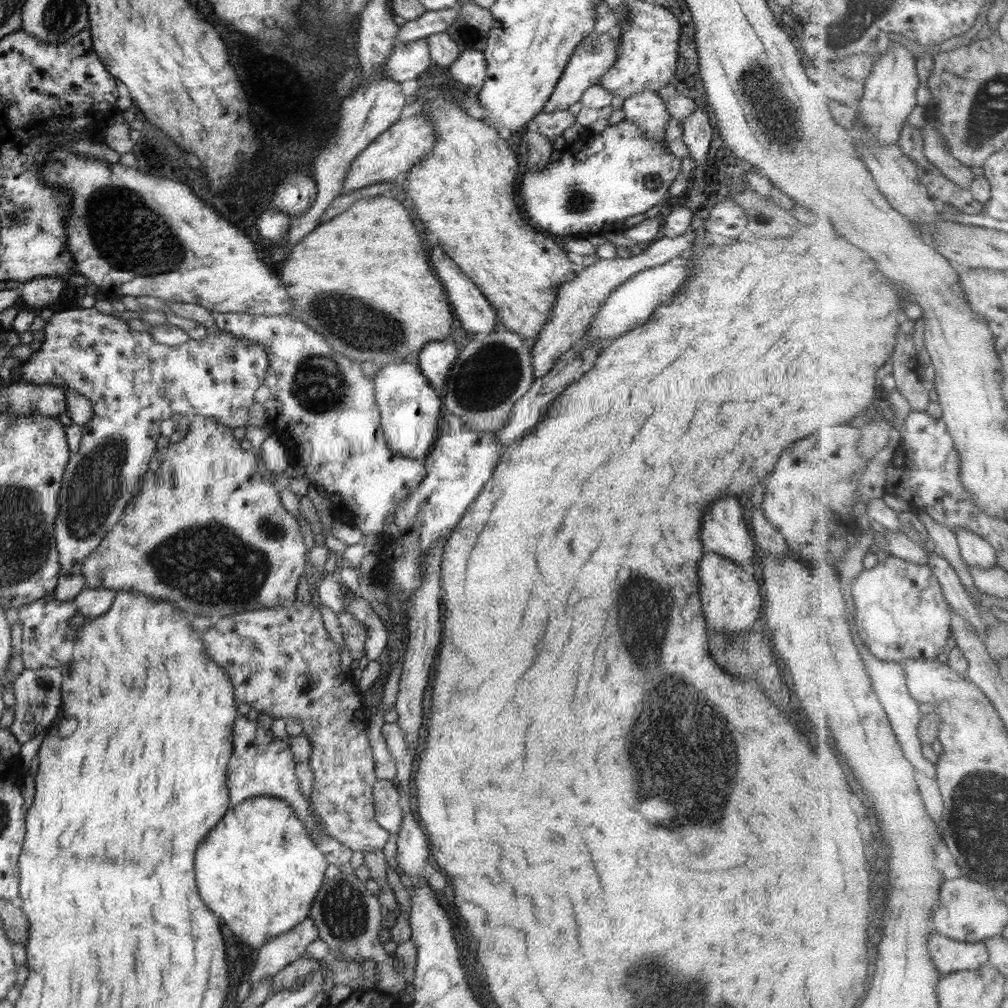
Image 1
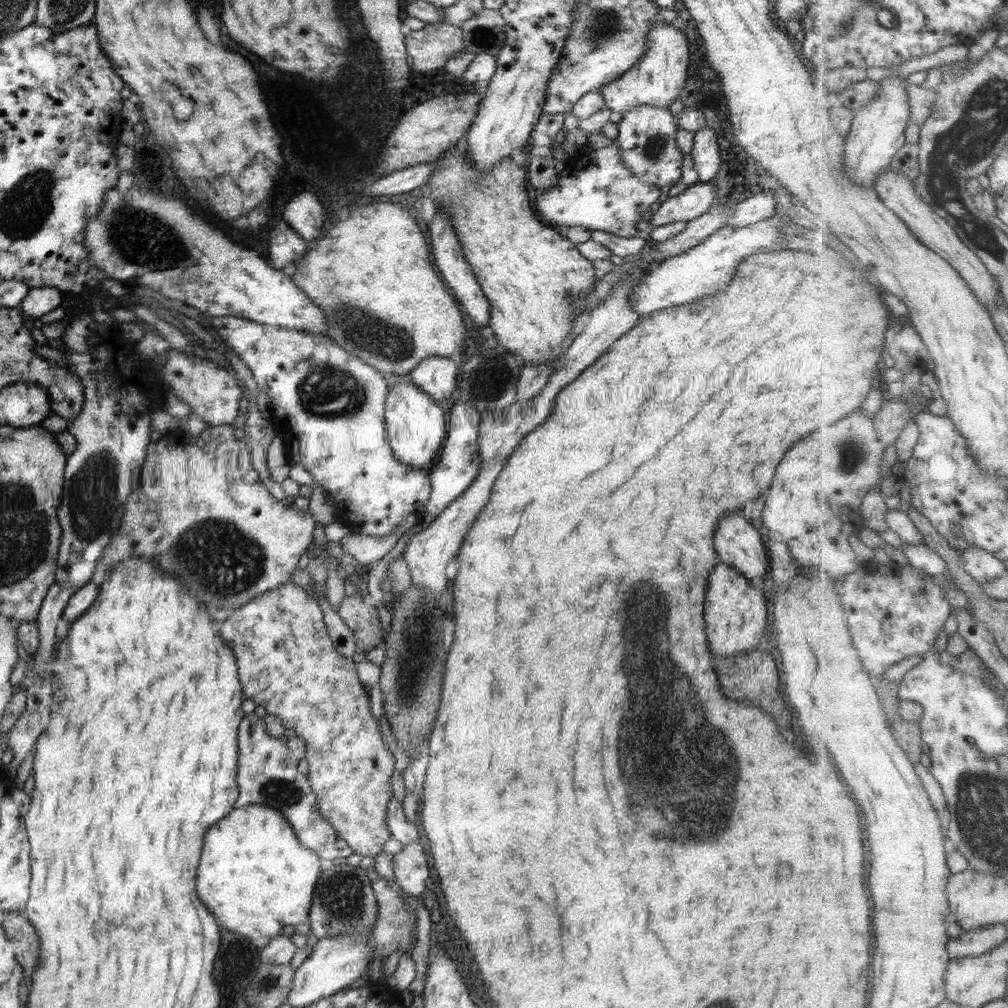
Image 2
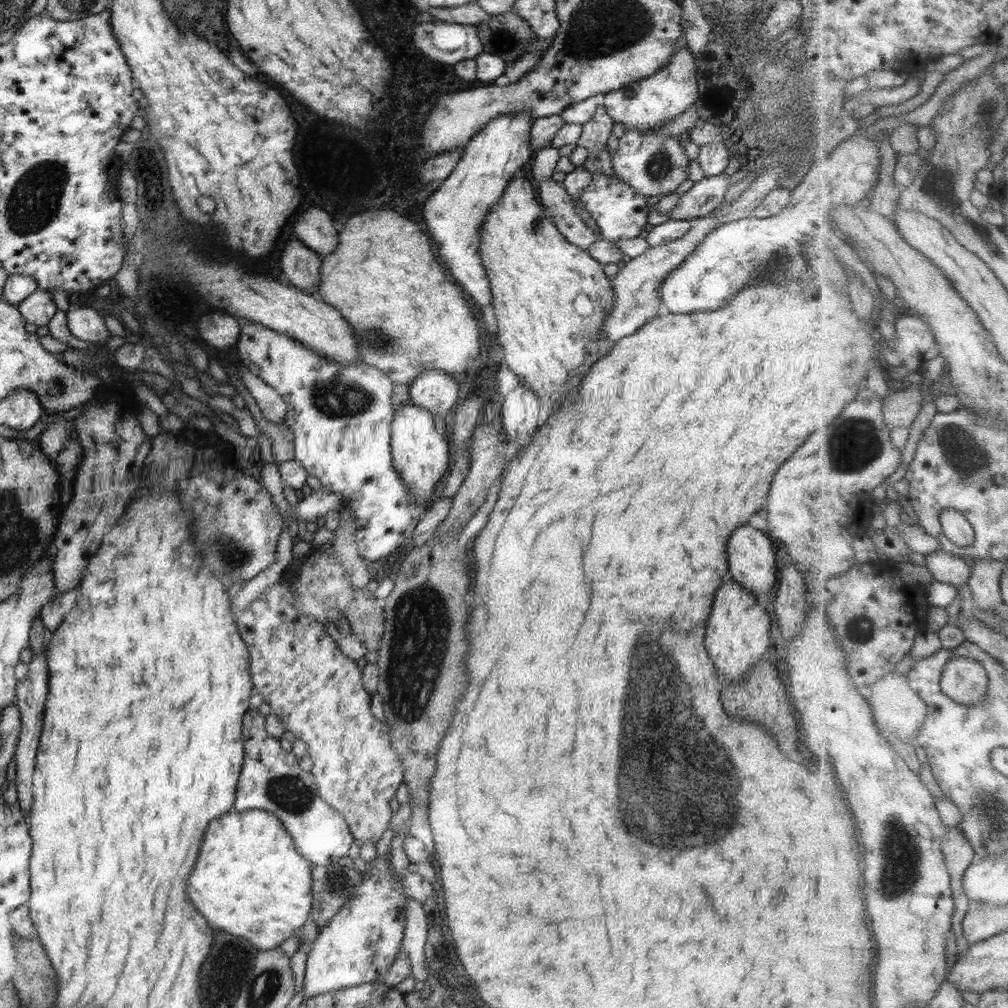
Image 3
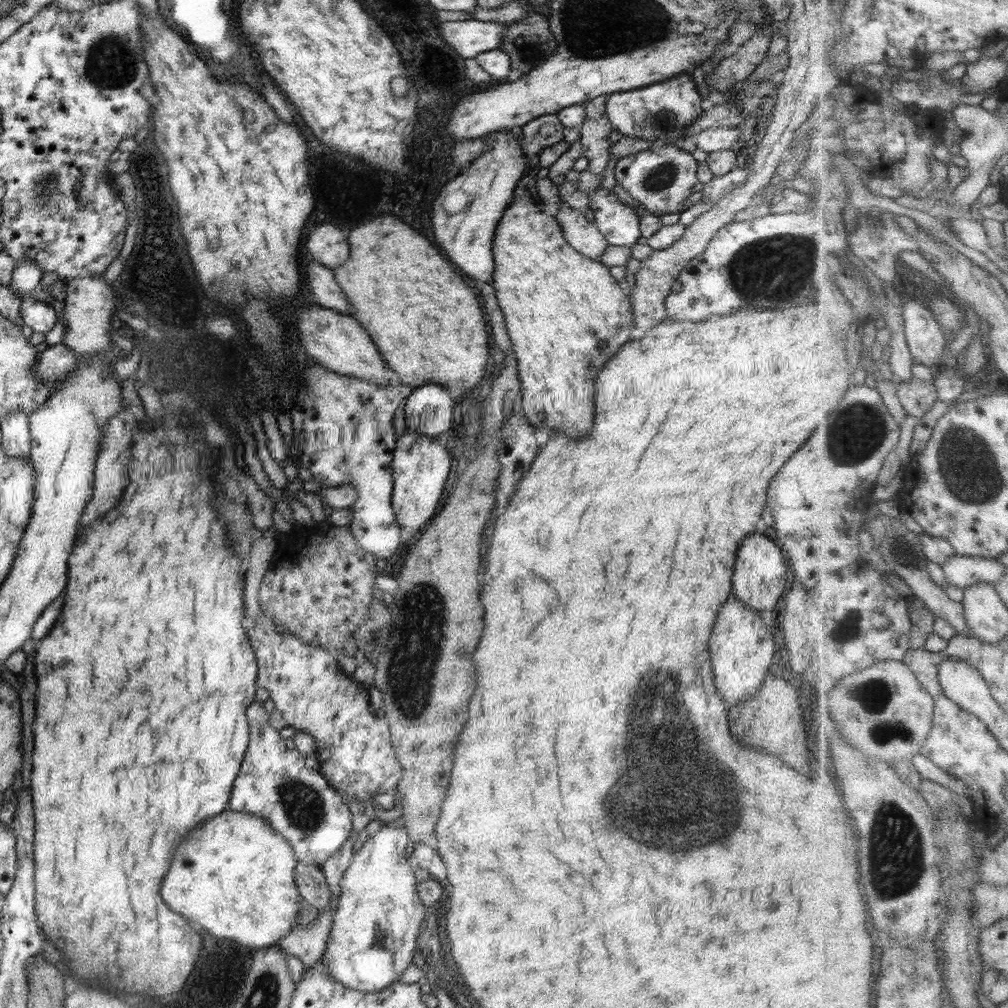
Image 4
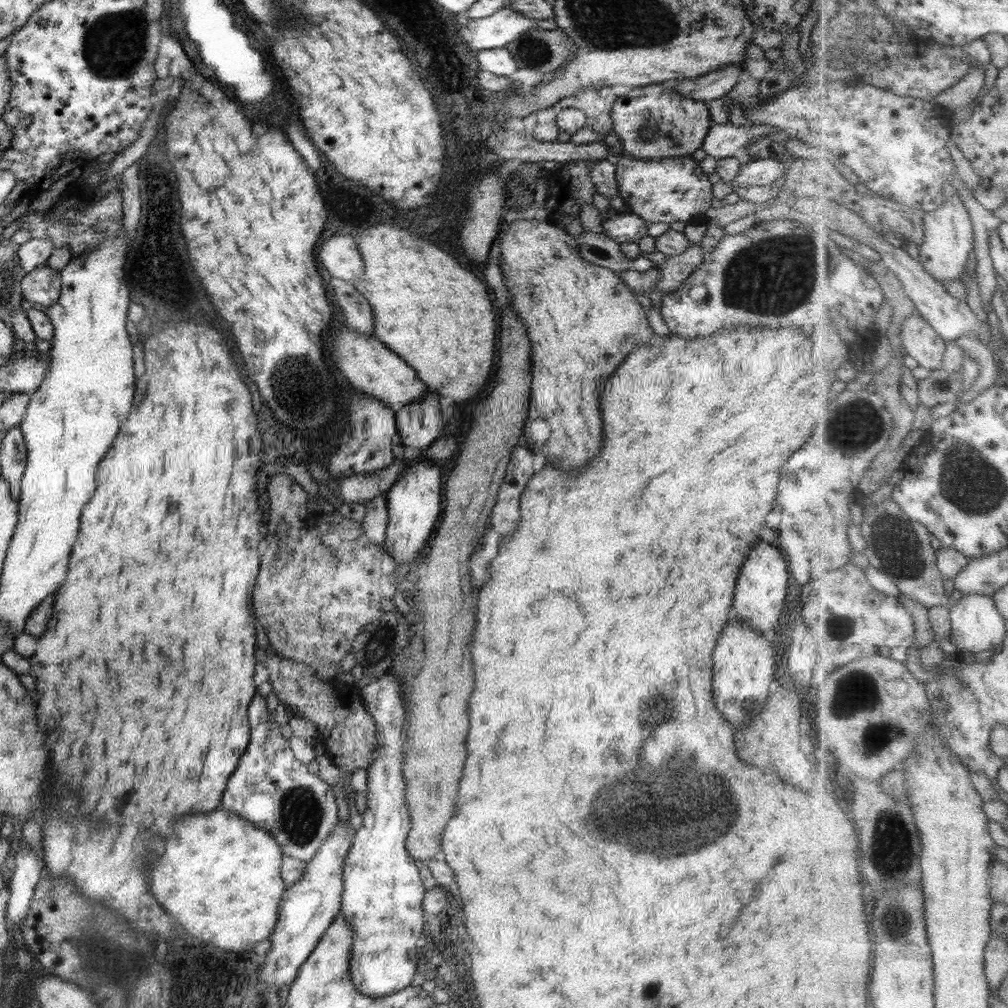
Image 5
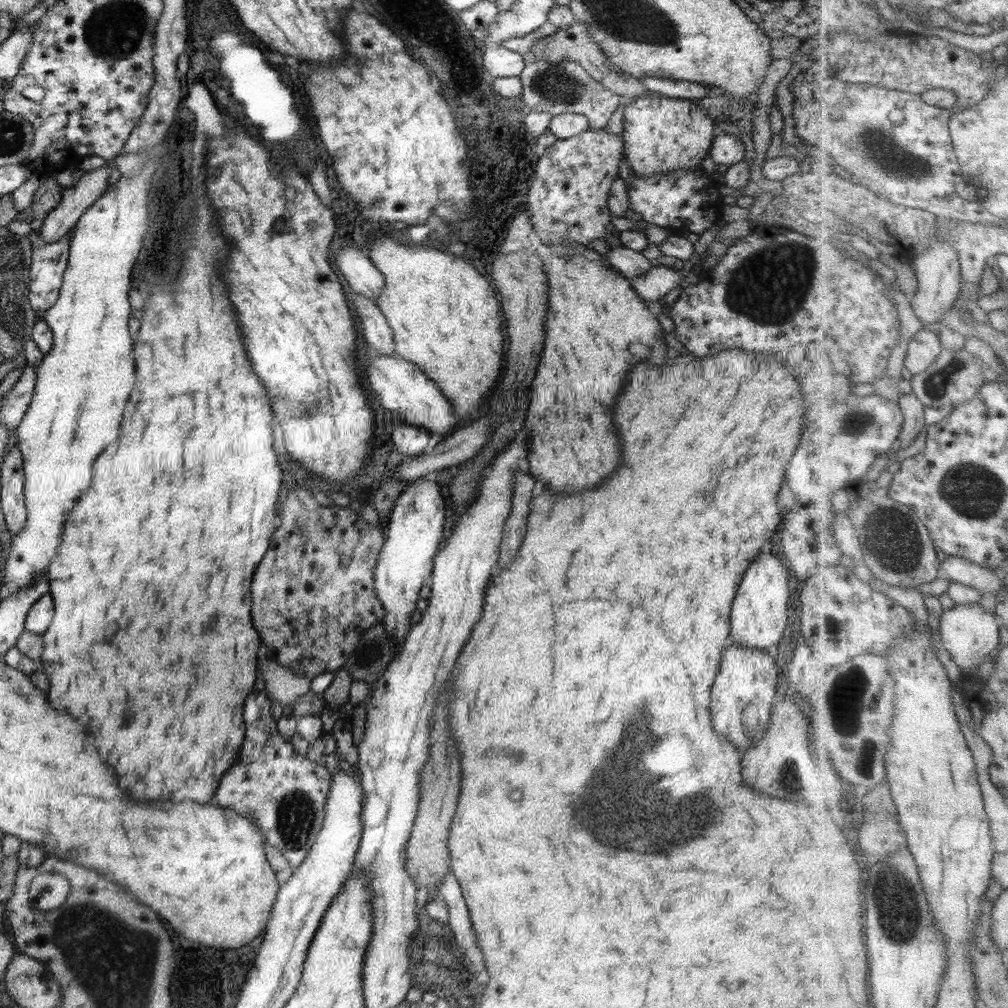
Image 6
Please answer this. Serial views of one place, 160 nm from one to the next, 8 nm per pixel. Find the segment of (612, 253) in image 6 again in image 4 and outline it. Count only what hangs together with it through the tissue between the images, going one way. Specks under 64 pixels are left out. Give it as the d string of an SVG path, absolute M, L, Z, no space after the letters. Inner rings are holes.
M562 203L558 213L554 216L560 224L563 235L568 244L592 260L601 262L601 256L609 247L604 235L592 222L588 222L582 213Z

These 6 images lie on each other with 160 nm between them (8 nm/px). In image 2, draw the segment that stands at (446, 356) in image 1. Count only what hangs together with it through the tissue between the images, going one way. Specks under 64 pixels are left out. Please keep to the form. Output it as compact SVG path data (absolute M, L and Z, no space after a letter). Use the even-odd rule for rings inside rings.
M426 358L410 372L412 384L440 404L454 394L458 366L450 358Z

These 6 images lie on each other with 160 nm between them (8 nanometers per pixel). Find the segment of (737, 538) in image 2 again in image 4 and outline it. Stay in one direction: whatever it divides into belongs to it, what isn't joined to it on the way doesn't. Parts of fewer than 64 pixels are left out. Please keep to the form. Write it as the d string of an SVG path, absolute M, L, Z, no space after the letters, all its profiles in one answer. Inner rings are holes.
M755 532L740 544L740 550L736 556L738 560L736 560L734 576L732 576L732 597L737 598L744 606L752 610L773 611L776 602L784 596L790 581L788 563L784 561L782 549L764 533Z

